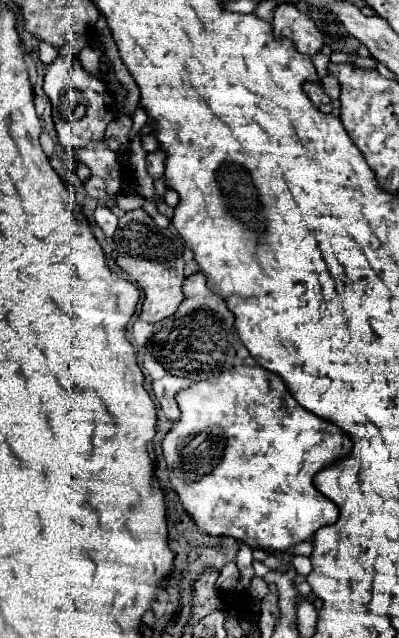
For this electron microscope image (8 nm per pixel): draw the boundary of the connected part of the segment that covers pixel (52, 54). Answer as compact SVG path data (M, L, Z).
M39 41L39 59L41 59L45 65L49 65L57 55L59 55L59 49L57 49L57 47L47 45L45 41Z

